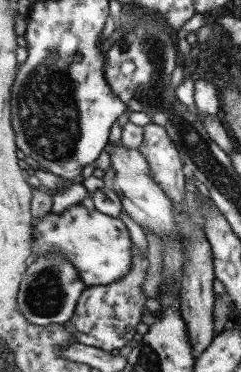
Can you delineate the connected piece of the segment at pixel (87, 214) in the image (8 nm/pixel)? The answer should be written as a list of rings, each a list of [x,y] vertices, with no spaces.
[[[90,203],[71,205],[65,213],[47,213],[45,217],[39,217],[40,221],[35,225],[33,255],[29,257],[28,263],[33,262],[35,258],[45,256],[45,254],[53,254],[59,252],[61,256],[69,256],[71,262],[79,268],[81,279],[87,287],[89,286],[106,286],[111,283],[120,282],[125,275],[129,275],[133,267],[133,241],[131,241],[131,233],[125,225],[125,221],[121,221],[118,217],[111,217],[97,211]]]

